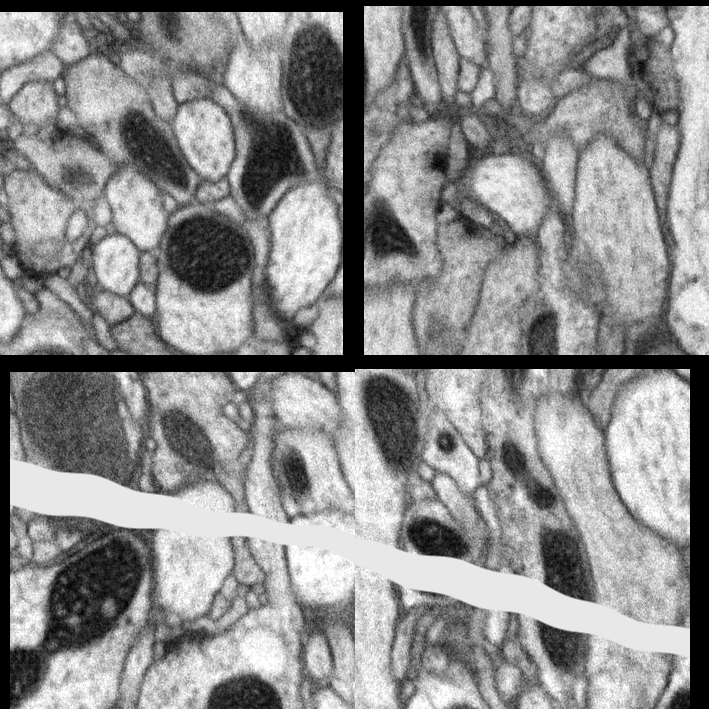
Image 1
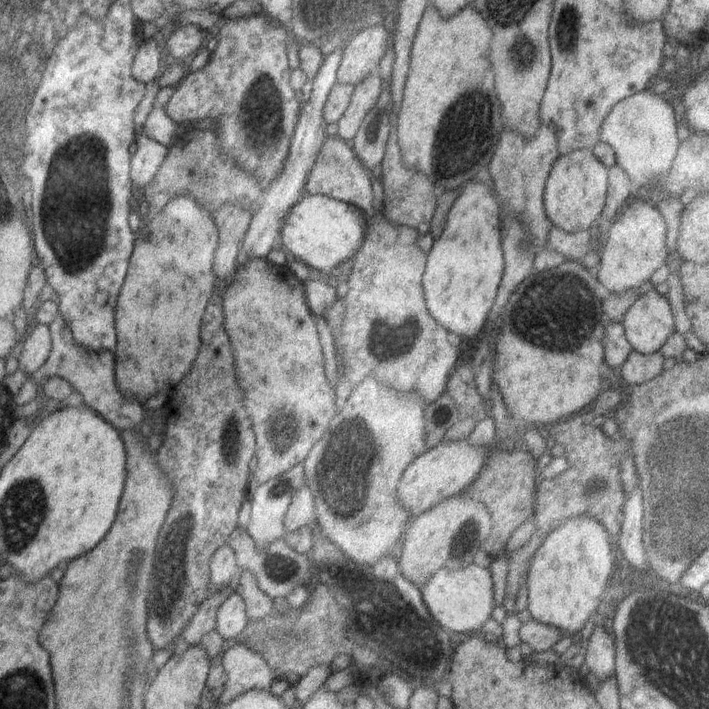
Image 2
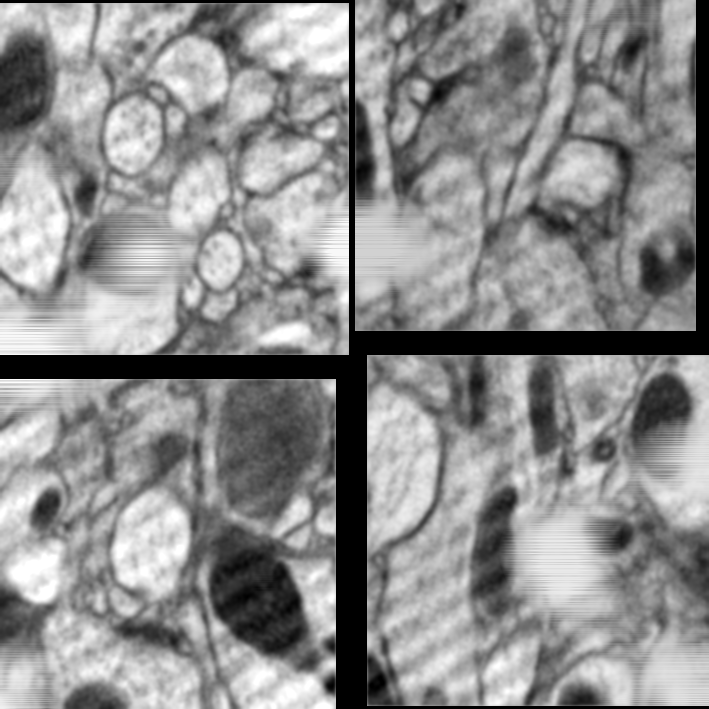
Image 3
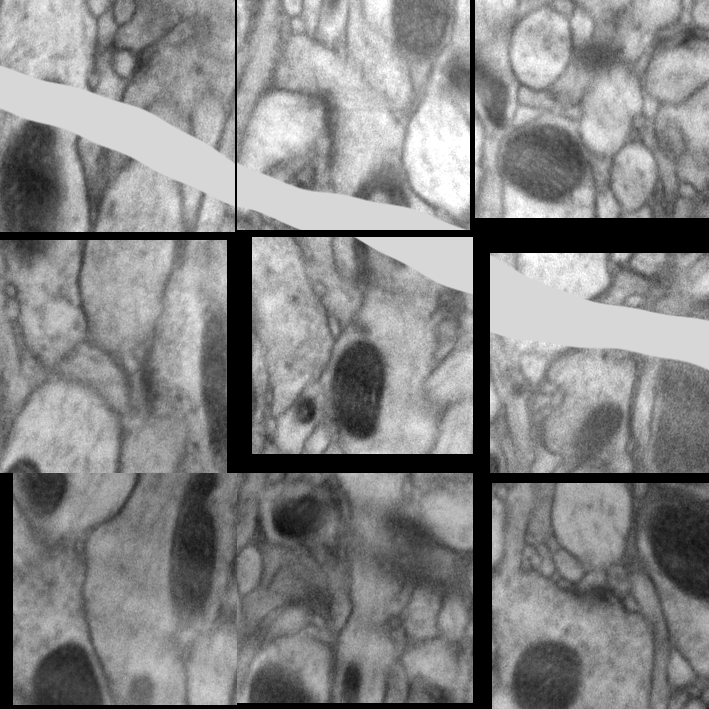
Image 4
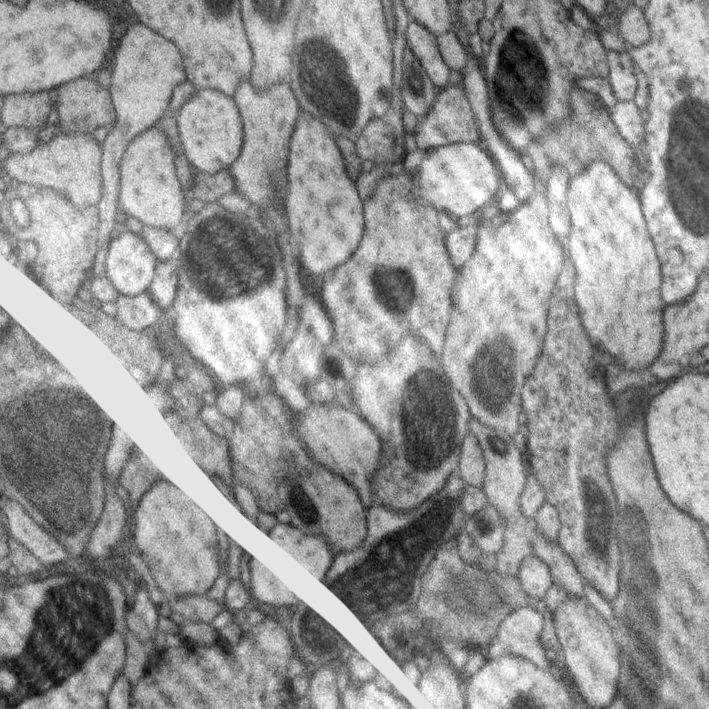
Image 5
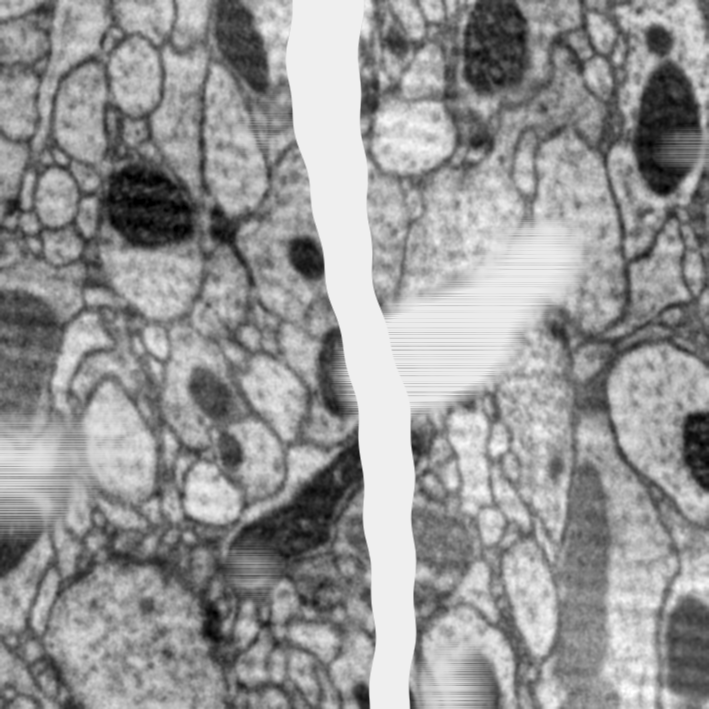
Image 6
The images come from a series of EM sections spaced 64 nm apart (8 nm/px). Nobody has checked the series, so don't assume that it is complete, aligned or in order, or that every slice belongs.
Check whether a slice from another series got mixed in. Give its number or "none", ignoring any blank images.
none

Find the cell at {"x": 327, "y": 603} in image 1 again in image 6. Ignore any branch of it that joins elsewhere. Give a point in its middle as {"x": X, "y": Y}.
{"x": 211, "y": 498}

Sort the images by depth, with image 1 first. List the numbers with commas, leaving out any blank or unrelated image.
1, 4, 3, 2, 5, 6

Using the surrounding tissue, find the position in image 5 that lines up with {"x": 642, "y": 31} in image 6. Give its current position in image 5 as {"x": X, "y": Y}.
{"x": 667, "y": 75}

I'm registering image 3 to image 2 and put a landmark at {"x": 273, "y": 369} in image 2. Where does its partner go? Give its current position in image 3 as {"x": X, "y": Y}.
{"x": 552, "y": 316}

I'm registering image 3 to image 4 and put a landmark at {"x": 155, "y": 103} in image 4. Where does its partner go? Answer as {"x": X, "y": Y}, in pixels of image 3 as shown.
{"x": 450, "y": 135}

